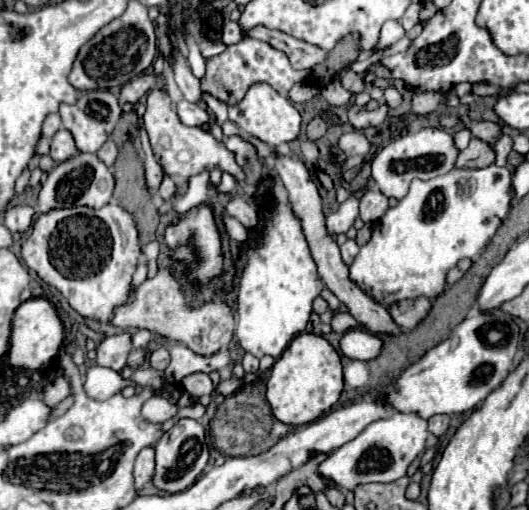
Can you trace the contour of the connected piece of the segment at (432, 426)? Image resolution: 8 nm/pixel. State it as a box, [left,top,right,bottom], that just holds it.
[429,416,451,436]

